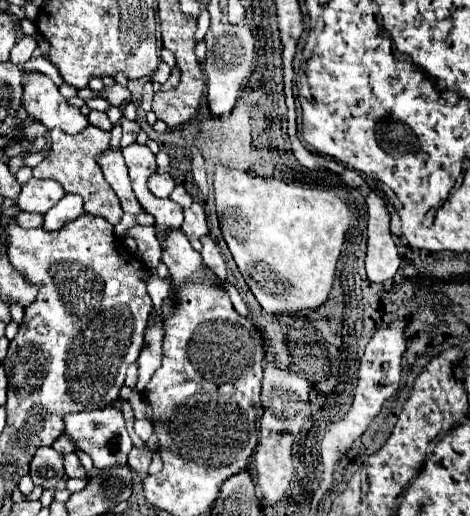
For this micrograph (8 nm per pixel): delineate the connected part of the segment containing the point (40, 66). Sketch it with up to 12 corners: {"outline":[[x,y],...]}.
{"outline":[[31,57],[25,73],[47,75],[57,87],[63,83],[57,67],[47,57]]}

